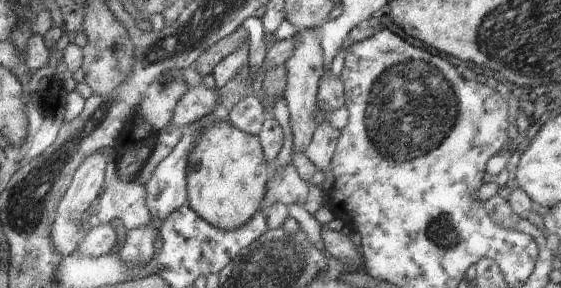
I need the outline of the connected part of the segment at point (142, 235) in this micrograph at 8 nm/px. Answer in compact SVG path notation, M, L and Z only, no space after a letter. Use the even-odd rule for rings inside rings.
M153 217L149 224L141 228L129 229L126 242L118 255L130 267L142 267L157 254L153 243L159 237L158 228L162 225L160 218Z

